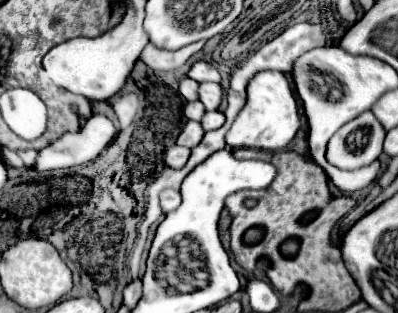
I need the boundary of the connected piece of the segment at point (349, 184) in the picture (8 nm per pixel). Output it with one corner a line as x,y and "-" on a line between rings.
312,158
328,176
328,180
342,192
342,194
352,194
352,192
358,192
366,186
370,186
378,174
380,174
380,162
372,162
370,166
366,168
360,168
360,170
350,170
350,172
344,172
344,170
338,170
336,166
330,166
326,162
326,158

